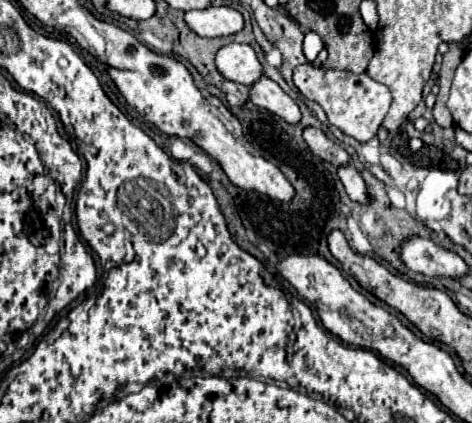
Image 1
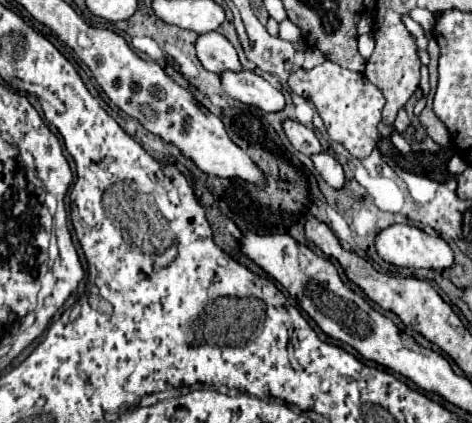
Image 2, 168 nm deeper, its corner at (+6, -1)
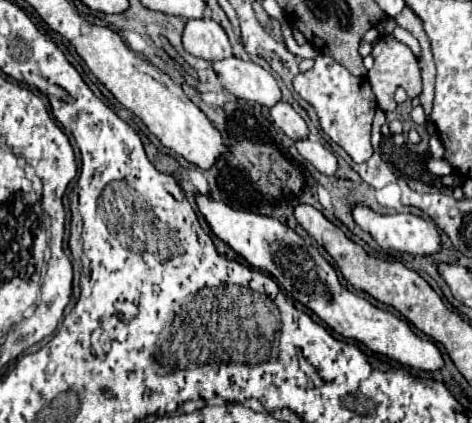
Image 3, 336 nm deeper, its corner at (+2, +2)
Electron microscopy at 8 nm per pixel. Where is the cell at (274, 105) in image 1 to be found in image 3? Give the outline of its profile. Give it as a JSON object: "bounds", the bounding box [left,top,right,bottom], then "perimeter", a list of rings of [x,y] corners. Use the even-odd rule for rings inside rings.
{"bounds":[212,56,282,106],"perimeter":[[[236,56],[212,62],[220,84],[236,98],[258,102],[262,106],[274,106],[282,98],[280,88],[270,72],[250,60]]]}

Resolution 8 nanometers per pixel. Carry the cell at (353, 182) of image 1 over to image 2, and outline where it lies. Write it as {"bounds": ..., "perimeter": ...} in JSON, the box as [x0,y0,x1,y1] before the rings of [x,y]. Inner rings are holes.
{"bounds":[310,153,344,189],"perimeter":[[[318,153],[318,155],[312,155],[310,157],[314,161],[314,167],[316,171],[324,177],[324,181],[328,185],[332,185],[334,189],[342,189],[344,187],[344,169],[342,165],[328,153]]]}

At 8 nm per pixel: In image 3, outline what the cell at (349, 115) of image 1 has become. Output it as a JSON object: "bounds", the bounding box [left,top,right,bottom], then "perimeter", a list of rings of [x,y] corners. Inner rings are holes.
{"bounds":[294,54,376,162],"perimeter":[[[318,54],[314,66],[294,78],[294,90],[312,104],[320,118],[322,132],[338,146],[342,146],[354,162],[366,162],[372,156],[370,130],[376,112],[374,94],[366,78],[352,76],[344,66],[326,54]]]}

